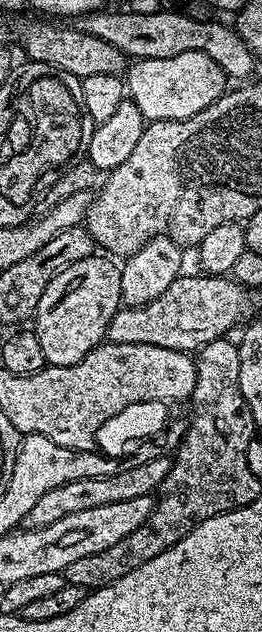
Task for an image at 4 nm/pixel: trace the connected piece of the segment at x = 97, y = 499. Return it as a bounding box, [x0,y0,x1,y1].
[23,457,172,529]

